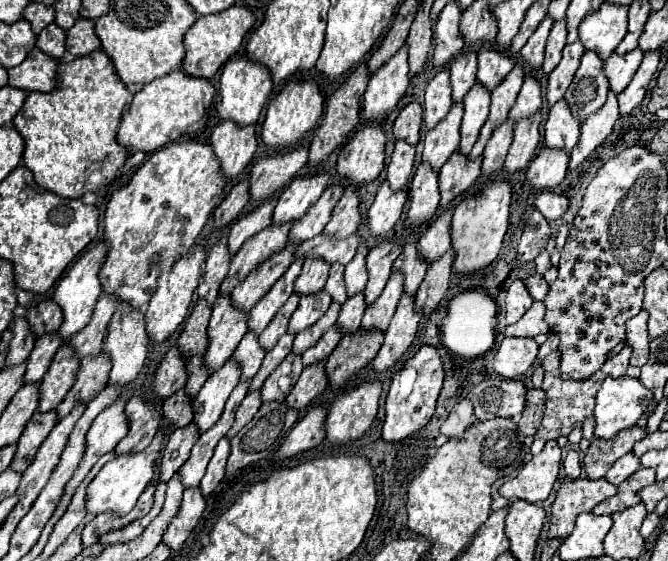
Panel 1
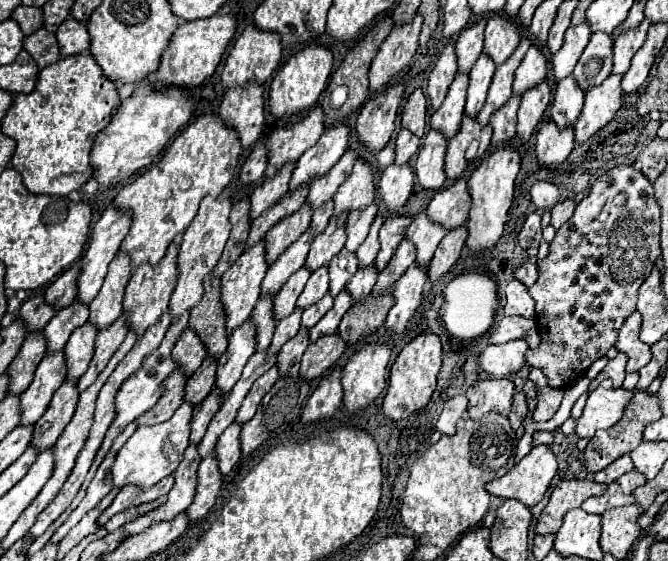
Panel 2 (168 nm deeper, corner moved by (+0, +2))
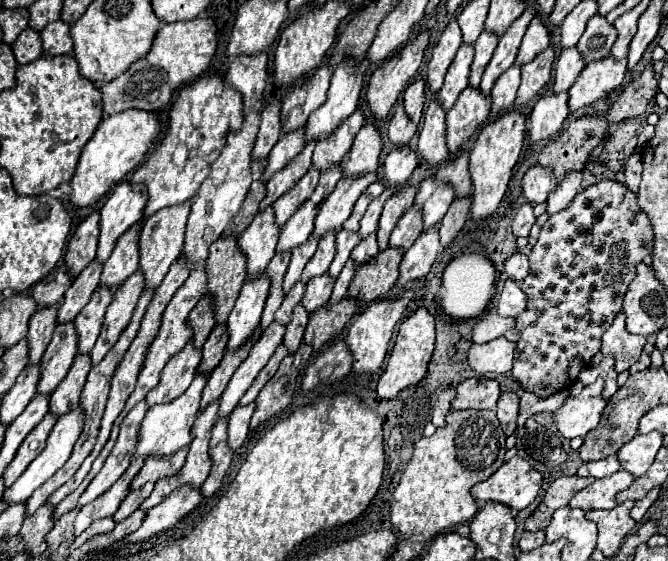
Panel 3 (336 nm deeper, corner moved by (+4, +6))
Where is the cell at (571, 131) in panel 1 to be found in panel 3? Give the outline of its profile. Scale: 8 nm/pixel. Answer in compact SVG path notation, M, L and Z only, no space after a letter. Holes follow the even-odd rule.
M568 48L560 54L558 62L556 62L556 70L554 70L554 84L552 84L552 92L560 94L560 92L568 92L572 88L572 84L576 82L576 78L580 76L580 72L584 70L584 60L580 56L580 52L576 48Z

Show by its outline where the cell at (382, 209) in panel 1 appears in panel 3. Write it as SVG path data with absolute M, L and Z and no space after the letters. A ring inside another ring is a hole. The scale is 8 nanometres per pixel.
M408 146L392 150L384 160L384 178L390 186L402 186L408 182L416 168L416 152L412 152Z

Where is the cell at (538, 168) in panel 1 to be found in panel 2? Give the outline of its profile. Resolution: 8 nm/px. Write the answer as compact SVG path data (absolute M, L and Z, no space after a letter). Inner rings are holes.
M552 120L544 122L536 132L536 156L542 166L562 164L574 146L572 128L556 128Z

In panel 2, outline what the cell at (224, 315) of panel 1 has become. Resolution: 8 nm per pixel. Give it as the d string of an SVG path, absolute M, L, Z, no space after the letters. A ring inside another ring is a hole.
M264 240L248 248L222 276L222 304L226 310L228 334L240 326L260 298L260 284L268 270Z

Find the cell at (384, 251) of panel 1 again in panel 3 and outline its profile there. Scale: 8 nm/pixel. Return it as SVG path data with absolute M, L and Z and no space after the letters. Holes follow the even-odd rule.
M406 186L406 188L402 188L398 194L394 194L394 196L384 204L384 210L382 210L382 216L380 216L380 222L378 222L378 232L376 232L380 252L388 248L390 232L394 230L394 226L396 226L396 222L402 218L402 214L412 208L414 196L416 196L416 190L414 190L412 186Z

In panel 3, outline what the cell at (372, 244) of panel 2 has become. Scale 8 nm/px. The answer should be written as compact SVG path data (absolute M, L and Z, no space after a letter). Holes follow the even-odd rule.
M386 188L376 200L372 200L372 204L368 206L368 210L366 210L364 218L362 218L360 230L358 230L360 238L368 238L372 232L376 232L376 228L378 228L378 218L380 218L380 212L382 212L382 206L384 206L384 202L386 202L392 194L394 194L392 188Z

